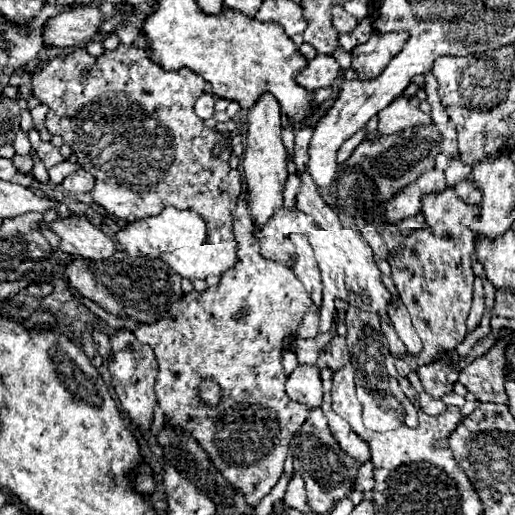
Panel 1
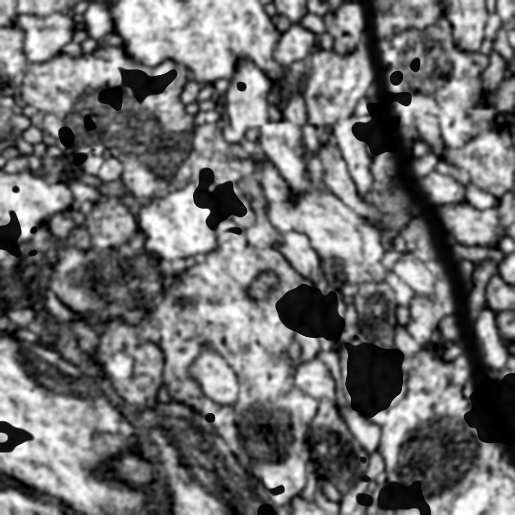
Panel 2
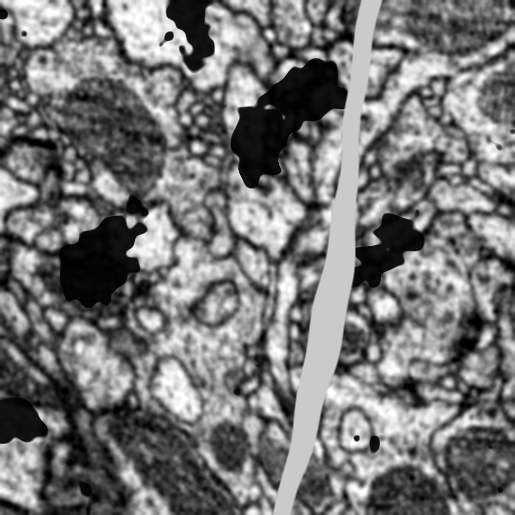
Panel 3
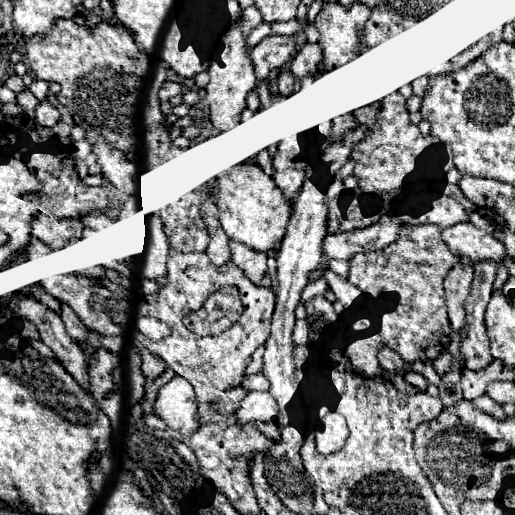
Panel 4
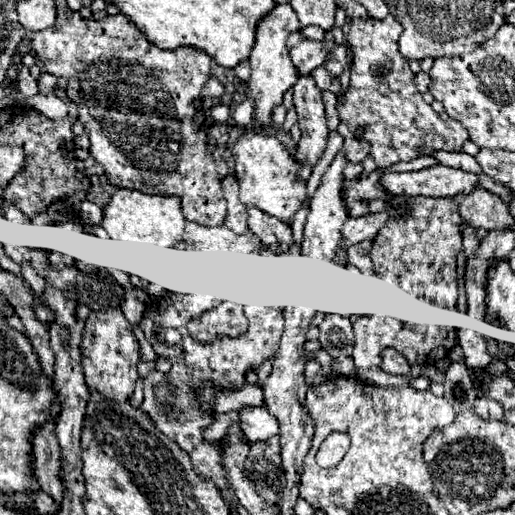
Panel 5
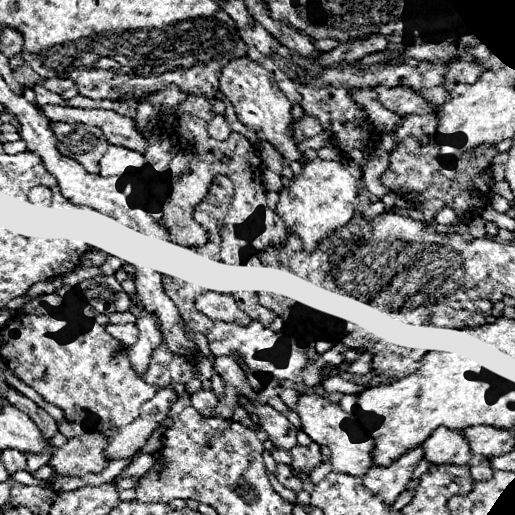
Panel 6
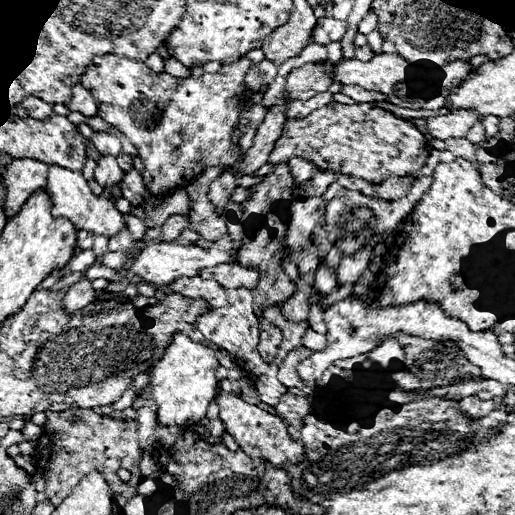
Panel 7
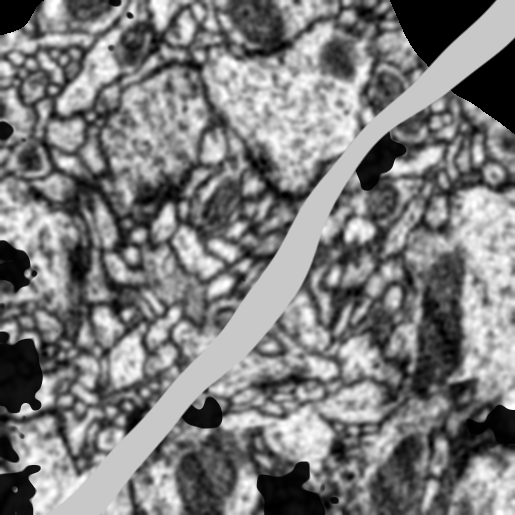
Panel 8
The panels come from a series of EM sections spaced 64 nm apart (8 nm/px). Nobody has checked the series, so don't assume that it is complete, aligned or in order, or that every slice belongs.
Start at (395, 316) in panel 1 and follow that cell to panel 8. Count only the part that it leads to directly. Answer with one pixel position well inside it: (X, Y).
(163, 226)

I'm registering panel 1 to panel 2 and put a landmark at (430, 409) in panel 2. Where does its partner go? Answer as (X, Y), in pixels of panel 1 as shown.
(415, 449)

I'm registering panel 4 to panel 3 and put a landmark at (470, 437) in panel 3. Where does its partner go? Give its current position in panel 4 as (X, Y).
(451, 438)

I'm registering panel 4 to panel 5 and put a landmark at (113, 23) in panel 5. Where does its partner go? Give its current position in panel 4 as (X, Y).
(106, 33)

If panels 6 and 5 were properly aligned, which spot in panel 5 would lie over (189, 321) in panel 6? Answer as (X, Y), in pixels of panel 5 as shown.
(301, 224)

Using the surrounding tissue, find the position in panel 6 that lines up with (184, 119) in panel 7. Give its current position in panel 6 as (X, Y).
(216, 470)

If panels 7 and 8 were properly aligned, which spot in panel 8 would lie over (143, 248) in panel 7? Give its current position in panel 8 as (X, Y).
(106, 361)

